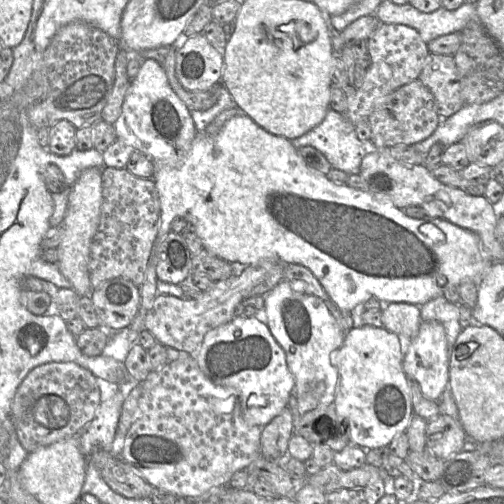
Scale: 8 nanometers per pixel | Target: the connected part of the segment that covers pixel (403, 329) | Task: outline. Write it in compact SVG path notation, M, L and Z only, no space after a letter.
M405 302L384 304L382 324L387 330L412 340L422 323L420 308Z

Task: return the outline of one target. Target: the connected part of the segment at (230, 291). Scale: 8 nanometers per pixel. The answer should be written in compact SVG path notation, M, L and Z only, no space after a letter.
M263 261L255 265L245 266L240 263L230 263L232 276L215 282L212 288L203 291L194 298L178 298L170 295L157 295L153 306L145 315L137 313L128 326L132 333L132 345L136 343L143 330L150 331L157 342L167 348L194 354L202 344L205 335L212 329L233 319L236 306L243 300L254 296L264 296L278 283L287 282L298 292L321 298L339 321L340 310L330 299L319 280L305 266L281 261Z

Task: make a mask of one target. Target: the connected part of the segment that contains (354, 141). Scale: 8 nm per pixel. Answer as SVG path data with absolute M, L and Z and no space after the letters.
M329 108L323 121L311 131L291 141L295 148L312 146L319 150L330 162L334 169L348 175L359 174L362 159L368 152L369 146L358 139L355 126L341 113Z

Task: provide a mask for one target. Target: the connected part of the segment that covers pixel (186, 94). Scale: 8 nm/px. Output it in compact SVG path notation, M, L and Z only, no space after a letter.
M172 47L162 64L166 73L169 85L176 95L184 102L187 108L192 111L206 111L213 107L221 93L221 85L217 84L205 91L191 91L185 89L177 80L175 75L176 50Z

